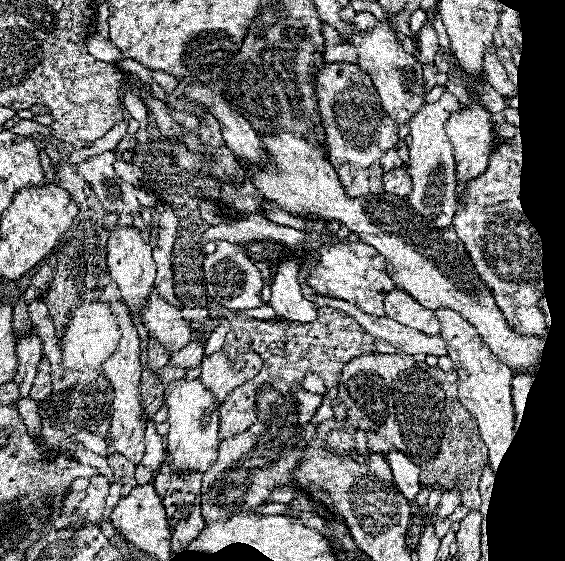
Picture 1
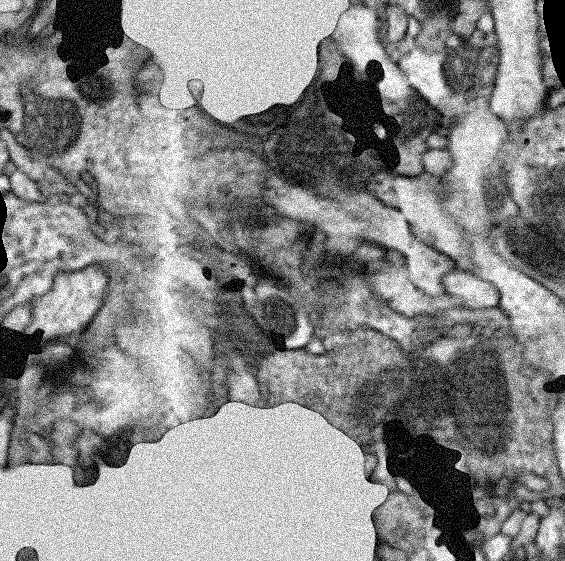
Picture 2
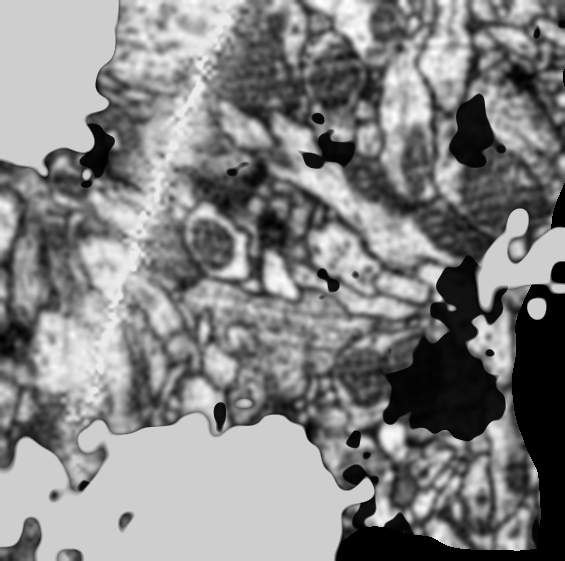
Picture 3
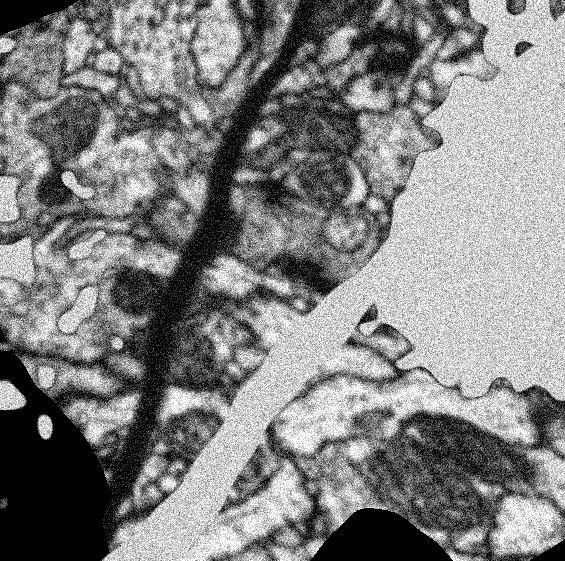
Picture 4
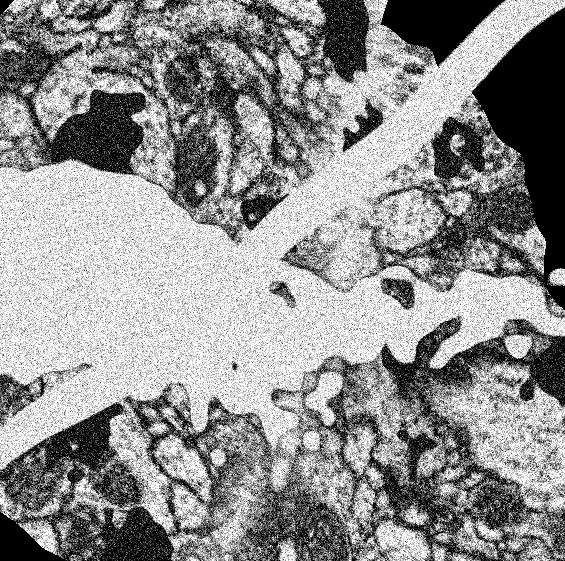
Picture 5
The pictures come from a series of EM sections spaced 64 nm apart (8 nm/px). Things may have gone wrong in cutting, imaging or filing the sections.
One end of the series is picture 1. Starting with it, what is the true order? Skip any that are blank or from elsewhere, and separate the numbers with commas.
1, 3, 2, 4, 5

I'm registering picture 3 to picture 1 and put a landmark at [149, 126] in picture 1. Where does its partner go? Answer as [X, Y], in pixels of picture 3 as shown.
[123, 130]

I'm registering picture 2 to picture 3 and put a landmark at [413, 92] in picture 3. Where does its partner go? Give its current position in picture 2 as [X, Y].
[488, 127]

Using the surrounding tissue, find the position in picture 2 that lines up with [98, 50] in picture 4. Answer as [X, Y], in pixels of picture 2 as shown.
[7, 178]

